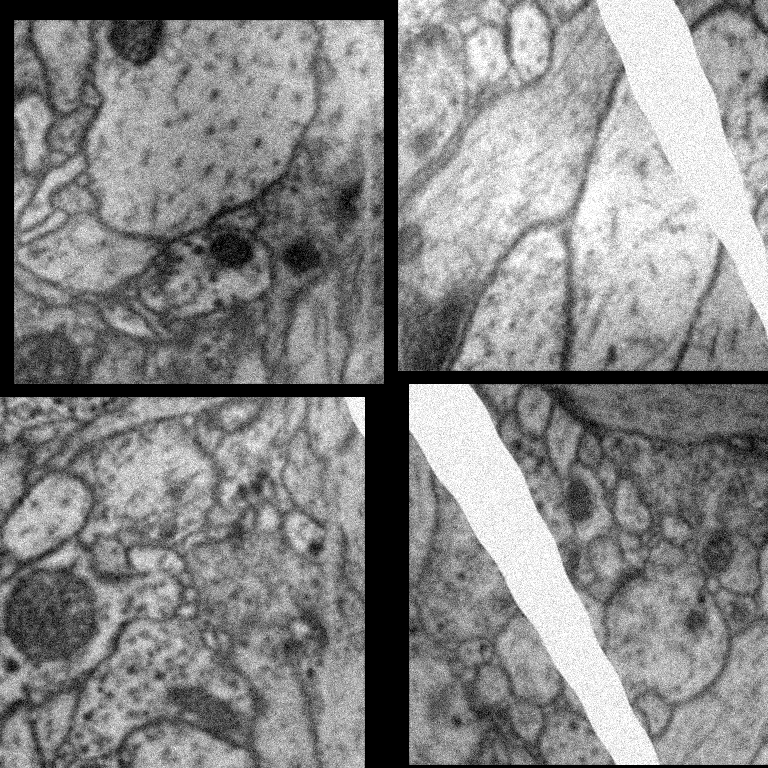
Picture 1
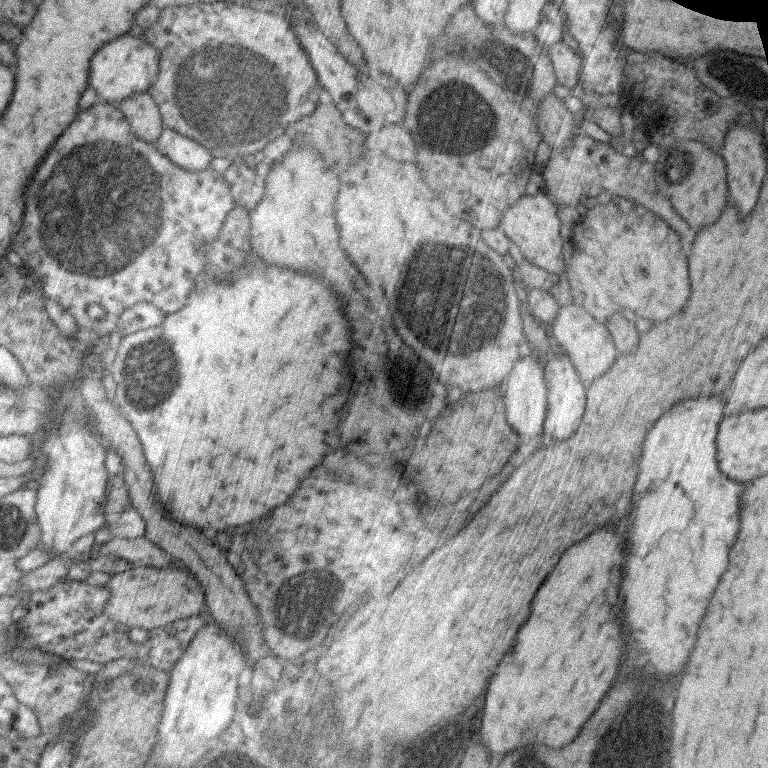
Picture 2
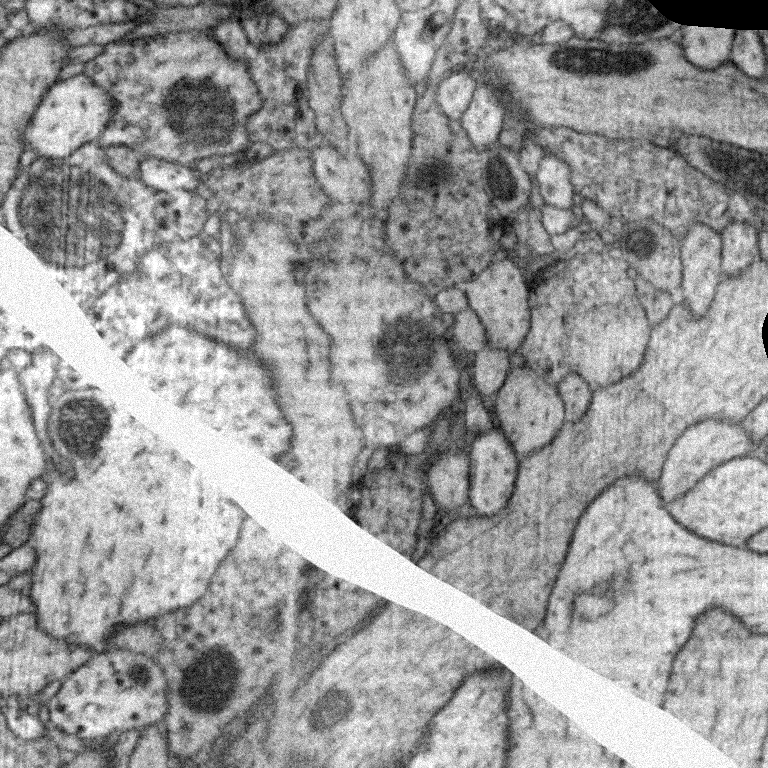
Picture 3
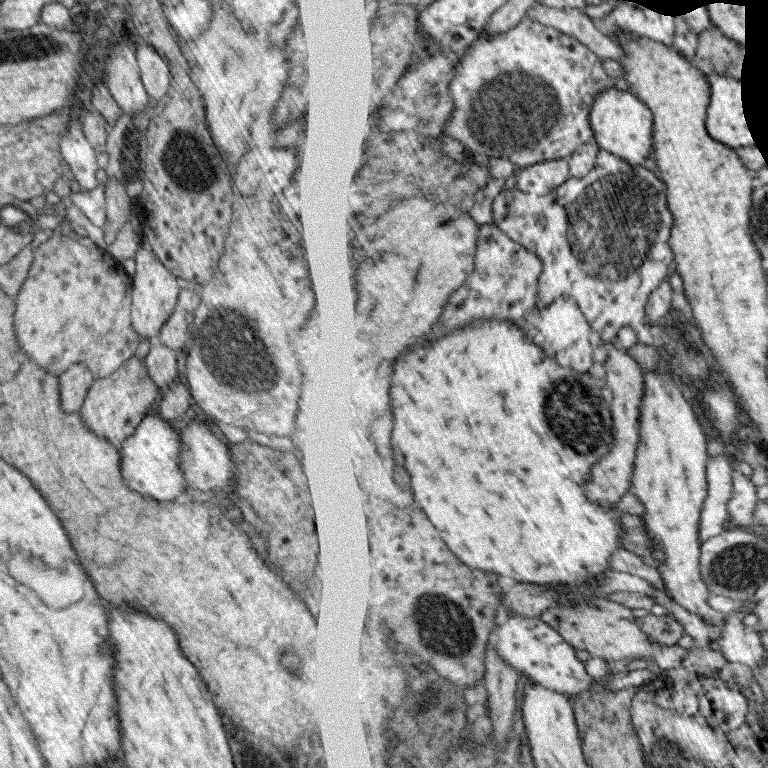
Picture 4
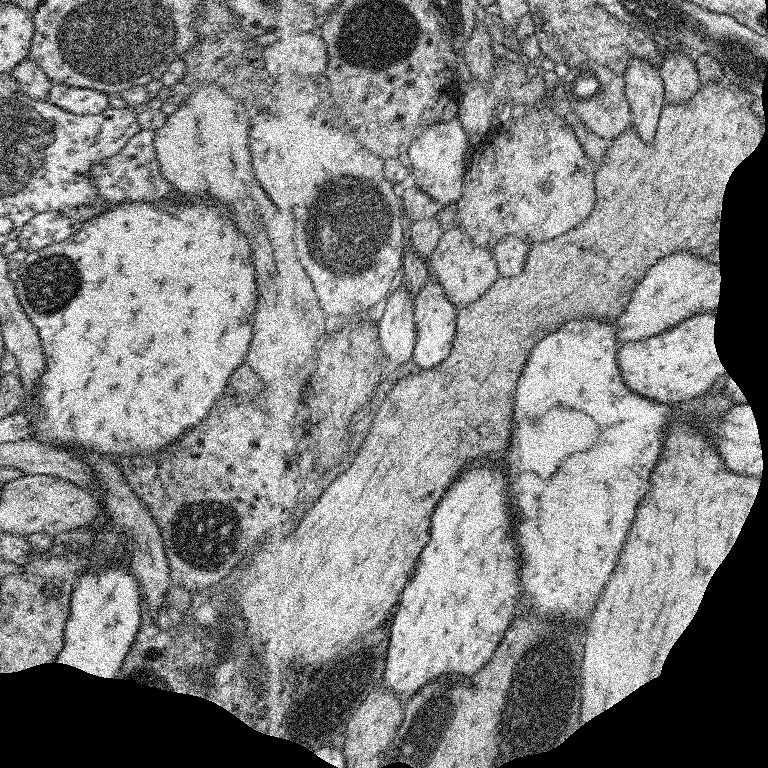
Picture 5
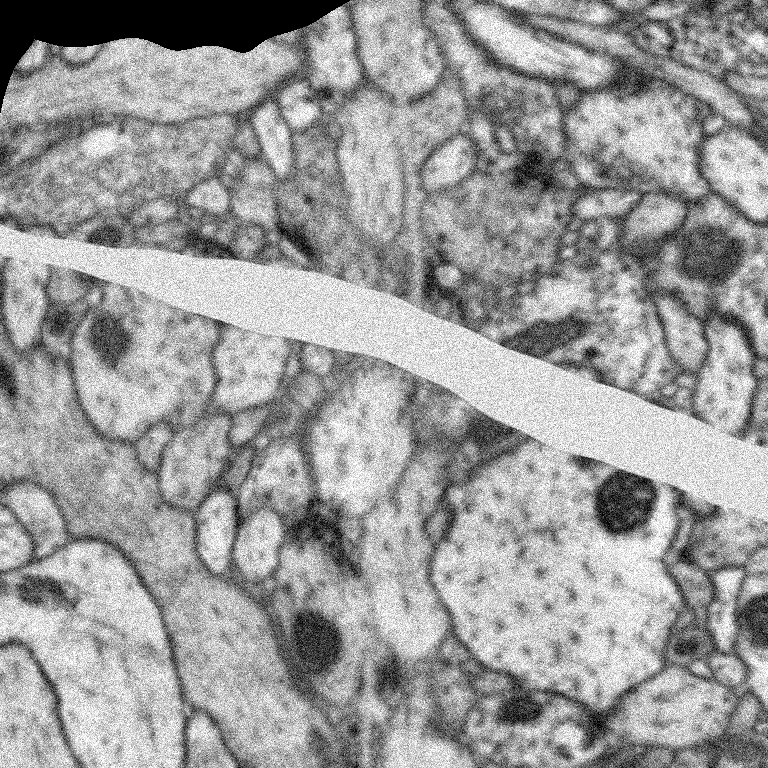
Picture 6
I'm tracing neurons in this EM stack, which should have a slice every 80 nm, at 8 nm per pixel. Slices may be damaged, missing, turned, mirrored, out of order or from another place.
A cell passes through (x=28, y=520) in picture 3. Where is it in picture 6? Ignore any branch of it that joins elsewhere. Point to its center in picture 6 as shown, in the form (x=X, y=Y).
(x=696, y=585)

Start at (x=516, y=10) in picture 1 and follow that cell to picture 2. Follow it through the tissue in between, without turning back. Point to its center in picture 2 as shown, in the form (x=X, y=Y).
(x=567, y=389)

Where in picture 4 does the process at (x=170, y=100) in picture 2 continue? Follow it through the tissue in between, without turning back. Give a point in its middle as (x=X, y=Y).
(x=534, y=96)

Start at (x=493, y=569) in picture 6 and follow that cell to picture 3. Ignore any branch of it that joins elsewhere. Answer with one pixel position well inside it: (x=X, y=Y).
(x=161, y=461)

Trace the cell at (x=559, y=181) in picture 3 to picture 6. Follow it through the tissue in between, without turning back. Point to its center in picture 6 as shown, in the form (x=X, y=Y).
(x=208, y=195)

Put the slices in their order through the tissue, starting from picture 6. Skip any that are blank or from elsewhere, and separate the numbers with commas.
6, 1, 3, 4, 5, 2

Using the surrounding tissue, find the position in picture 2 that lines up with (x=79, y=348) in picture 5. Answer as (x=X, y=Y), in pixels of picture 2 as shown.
(x=174, y=447)

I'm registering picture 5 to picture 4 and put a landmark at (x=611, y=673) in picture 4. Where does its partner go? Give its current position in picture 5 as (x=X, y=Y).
(x=18, y=558)

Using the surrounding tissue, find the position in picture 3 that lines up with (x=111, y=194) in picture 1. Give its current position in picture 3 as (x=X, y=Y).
(x=40, y=596)

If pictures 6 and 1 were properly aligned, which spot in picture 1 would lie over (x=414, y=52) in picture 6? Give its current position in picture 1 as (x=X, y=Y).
(x=323, y=417)

